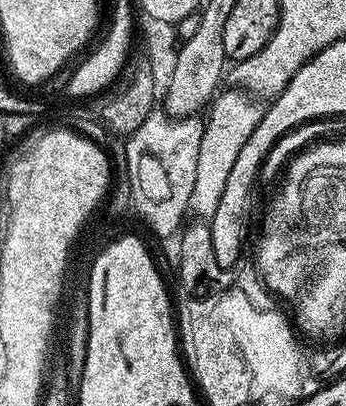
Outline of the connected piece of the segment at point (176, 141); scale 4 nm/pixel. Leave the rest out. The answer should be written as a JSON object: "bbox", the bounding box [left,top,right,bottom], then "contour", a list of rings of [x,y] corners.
{"bbox":[125,109,204,236],"contour":[[[156,109],[145,117],[141,129],[126,136],[125,157],[131,202],[155,235],[174,236],[184,226],[183,214],[188,214],[193,197],[193,180],[197,178],[203,124],[204,120],[199,117],[178,118],[168,115],[163,109]]]}

